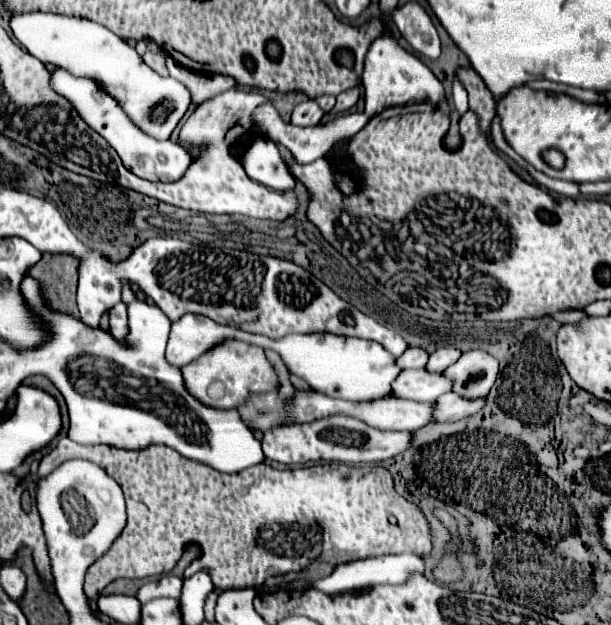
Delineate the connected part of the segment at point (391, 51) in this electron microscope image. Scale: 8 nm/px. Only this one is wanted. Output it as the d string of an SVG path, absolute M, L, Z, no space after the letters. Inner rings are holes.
M383 21L385 31L381 37L377 37L367 55L363 65L363 89L367 95L367 113L373 117L375 113L385 111L387 107L395 105L409 105L409 103L433 103L437 105L443 99L443 85L439 79L427 69L427 65L421 63L419 57L409 53L399 45L389 25Z

